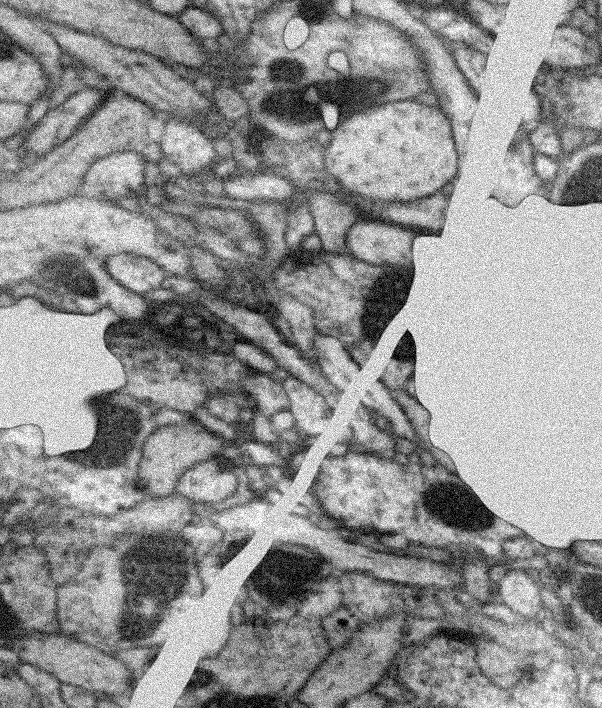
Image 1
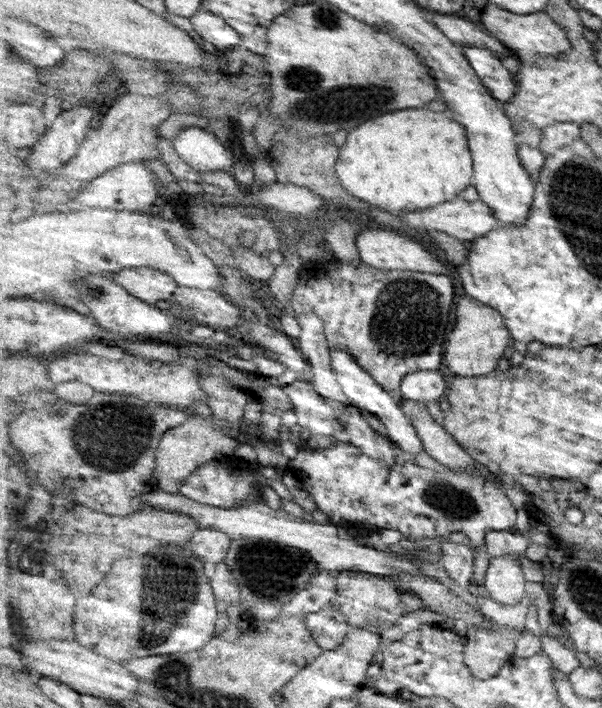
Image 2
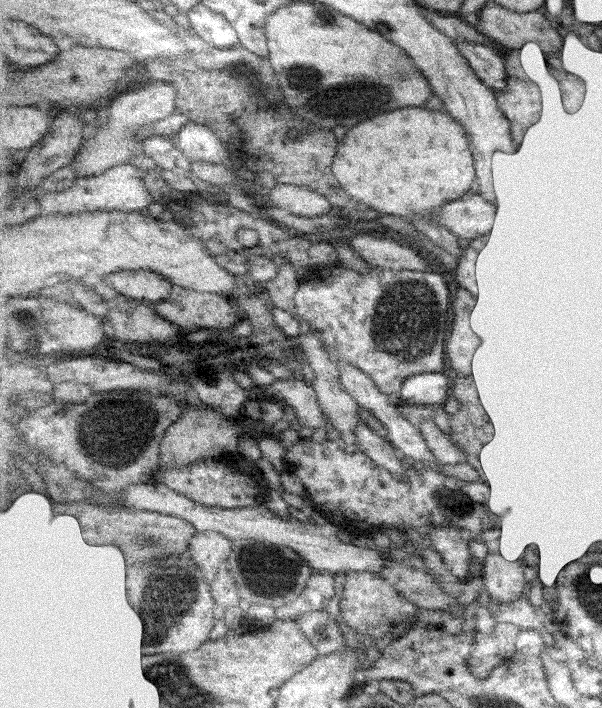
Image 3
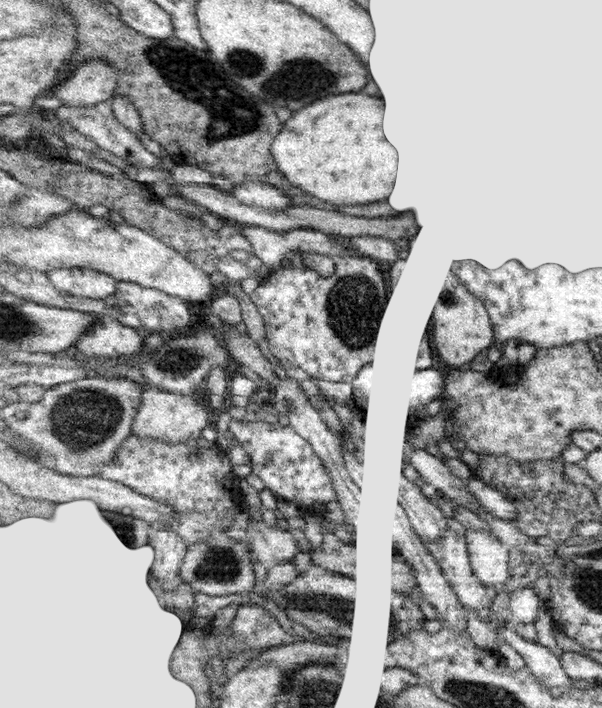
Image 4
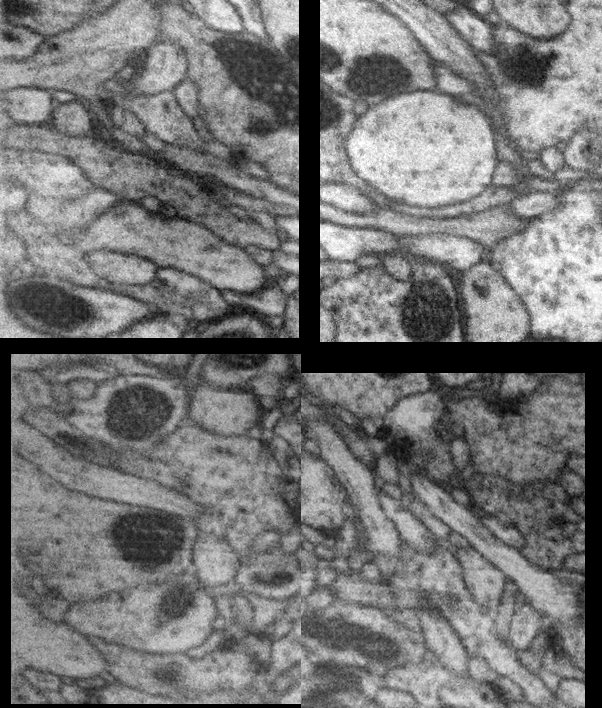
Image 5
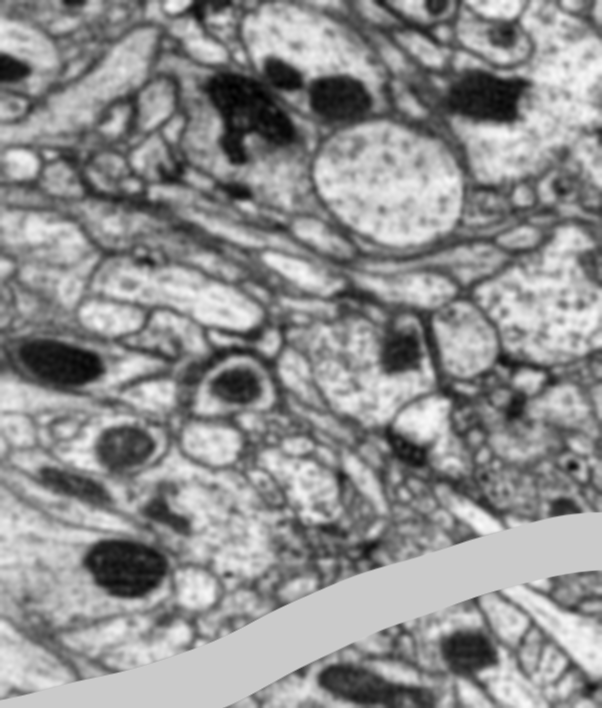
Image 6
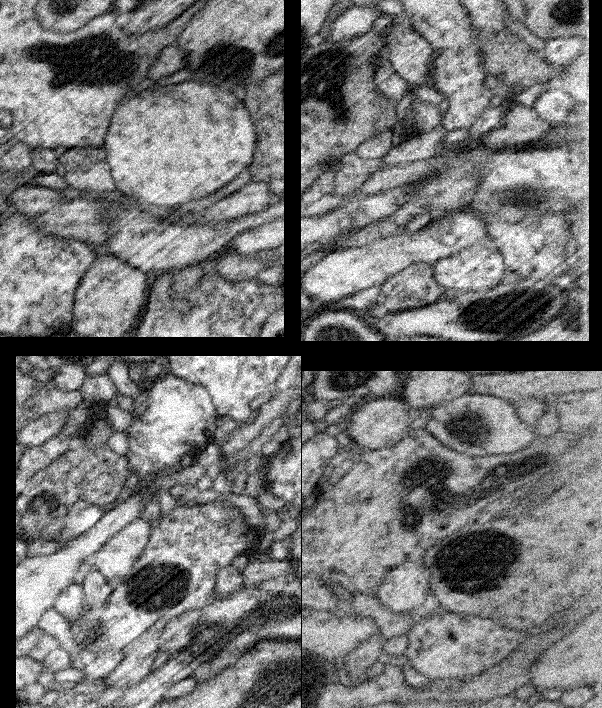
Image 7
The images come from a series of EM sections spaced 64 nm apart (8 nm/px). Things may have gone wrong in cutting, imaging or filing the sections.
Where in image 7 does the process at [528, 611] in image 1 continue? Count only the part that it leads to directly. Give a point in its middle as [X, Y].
[113, 559]

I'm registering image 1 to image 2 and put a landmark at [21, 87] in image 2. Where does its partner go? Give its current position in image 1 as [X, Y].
[12, 82]

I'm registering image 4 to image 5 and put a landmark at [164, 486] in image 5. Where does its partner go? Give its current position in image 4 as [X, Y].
[116, 487]

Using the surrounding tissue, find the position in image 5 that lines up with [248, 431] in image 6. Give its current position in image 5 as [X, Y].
[265, 396]

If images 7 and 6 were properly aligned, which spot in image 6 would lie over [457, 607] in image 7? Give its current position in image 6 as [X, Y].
[139, 609]

